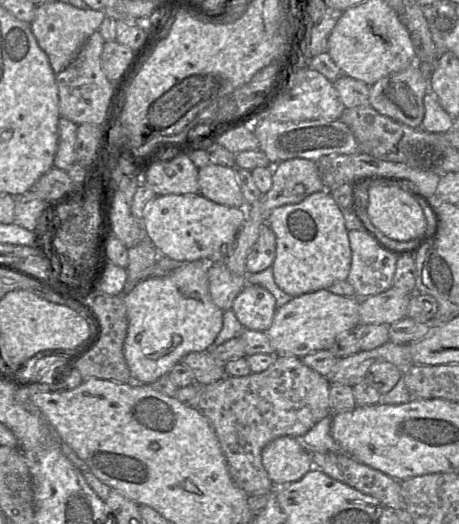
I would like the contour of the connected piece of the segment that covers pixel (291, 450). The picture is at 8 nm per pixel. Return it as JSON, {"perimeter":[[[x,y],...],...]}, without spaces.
{"perimeter":[[[281,436],[263,448],[262,464],[274,484],[295,482],[314,467],[311,453],[298,438]]]}

